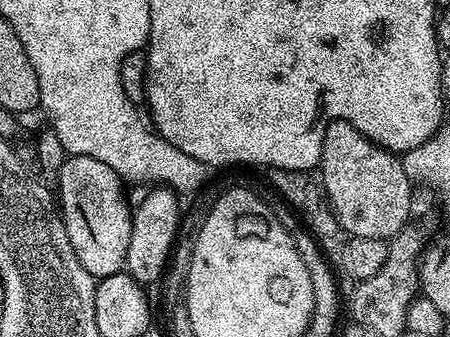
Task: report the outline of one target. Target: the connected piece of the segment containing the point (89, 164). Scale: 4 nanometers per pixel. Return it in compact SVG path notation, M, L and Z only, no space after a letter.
M71 155L64 160L63 166L60 169L59 185L57 188L57 205L61 210L61 216L63 219L63 226L65 231L69 235L69 243L73 247L73 251L77 255L77 259L81 263L81 267L85 267L85 271L89 271L91 276L96 279L102 279L120 272L126 266L127 252L129 251L129 235L131 234L131 218L133 216L132 210L127 209L127 205L123 202L123 185L119 174L113 171L113 167L109 167L105 163L101 163L101 159L93 159L89 155Z

